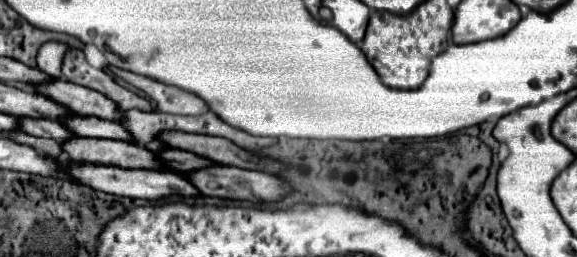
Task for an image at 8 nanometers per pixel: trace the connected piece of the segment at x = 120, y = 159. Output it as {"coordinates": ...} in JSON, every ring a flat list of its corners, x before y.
{"coordinates":[[73,138,73,142,63,142,63,150,73,162,117,166,127,170,165,170,165,164,159,160,157,154,131,142]]}

